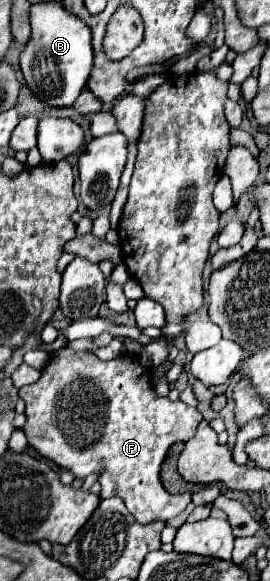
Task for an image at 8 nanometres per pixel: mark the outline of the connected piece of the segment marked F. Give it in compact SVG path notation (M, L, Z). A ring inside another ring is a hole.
M62 349L54 359L60 359L54 363L64 365L58 369L58 373L56 367L44 367L36 383L20 389L20 397L26 401L24 433L30 447L34 447L42 457L54 461L56 465L72 471L76 479L84 479L96 467L104 467L104 471L98 475L98 481L102 483L100 497L120 497L138 523L146 525L152 521L168 521L184 511L190 503L190 493L170 495L162 487L160 465L172 443L188 441L190 437L194 437L196 427L202 421L200 411L188 407L182 401L172 403L168 397L158 399L152 383L148 387L148 369L142 367L132 355L122 355L112 361L100 361L88 351Z

